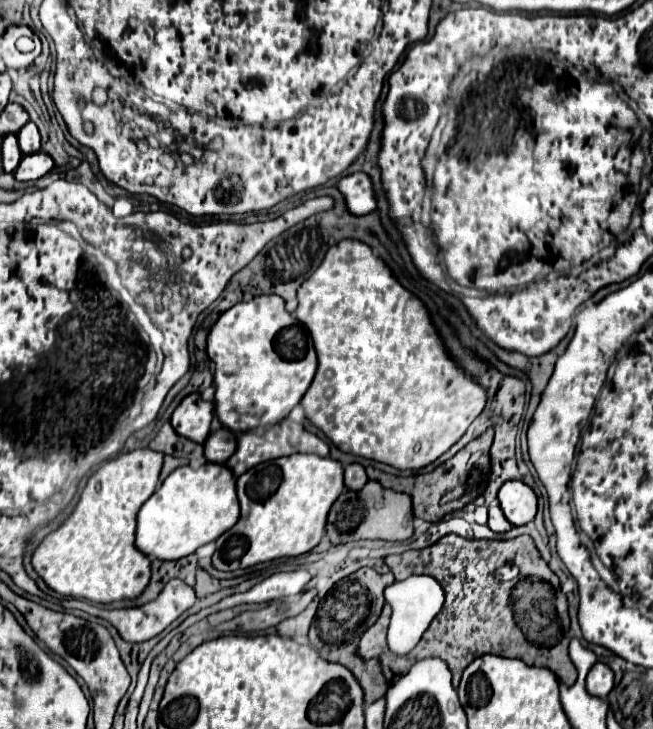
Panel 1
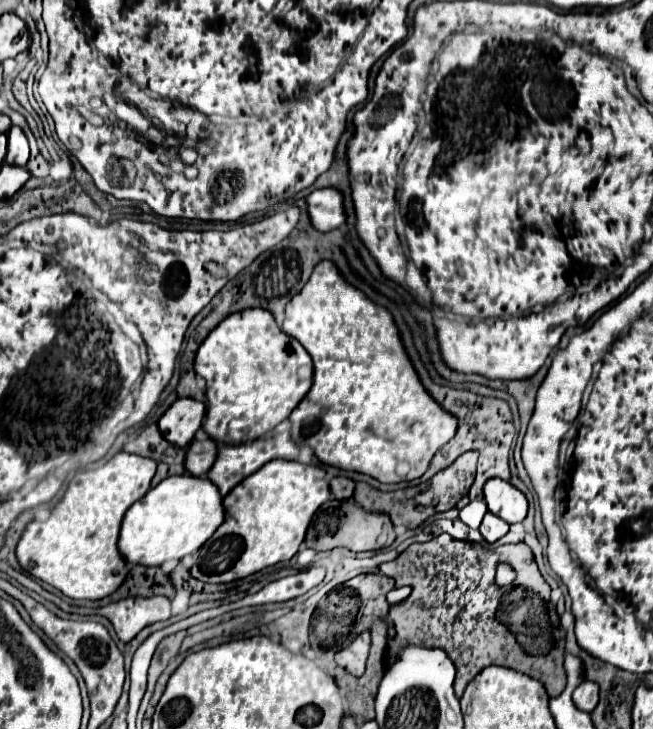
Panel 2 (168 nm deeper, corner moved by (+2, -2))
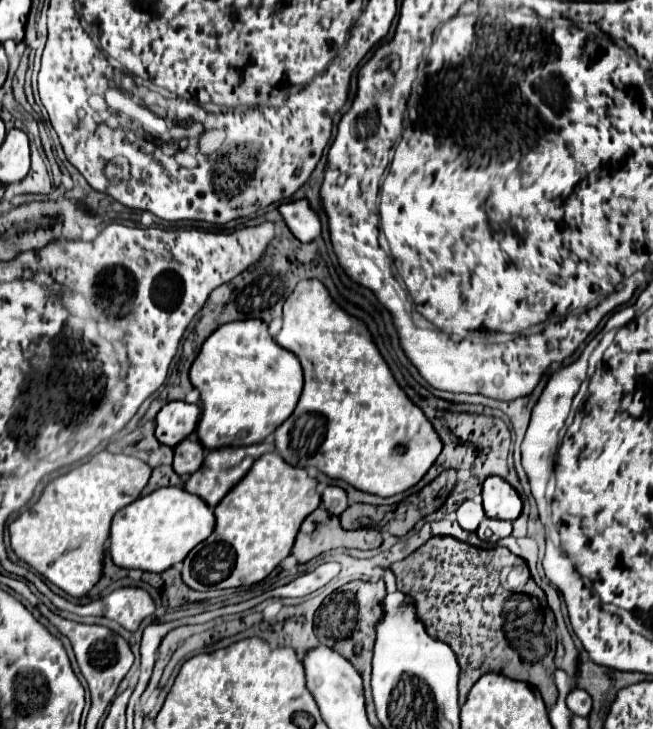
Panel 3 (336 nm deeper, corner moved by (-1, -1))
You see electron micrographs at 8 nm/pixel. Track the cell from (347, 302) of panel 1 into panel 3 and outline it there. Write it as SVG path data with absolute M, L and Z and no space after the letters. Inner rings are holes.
M306 279L296 285L284 303L284 323L276 337L282 349L292 351L302 363L304 389L300 401L276 431L274 445L286 463L294 467L316 467L330 479L342 479L358 491L392 497L416 485L422 475L432 467L442 451L442 441L436 435L426 415L402 393L394 381L386 361L380 357L366 327L350 319L328 295L328 289L318 279Z

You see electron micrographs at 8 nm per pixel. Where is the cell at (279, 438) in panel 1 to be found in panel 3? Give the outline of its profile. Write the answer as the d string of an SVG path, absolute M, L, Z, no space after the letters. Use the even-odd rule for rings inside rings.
M256 443L250 447L222 447L218 451L208 451L204 457L202 467L192 473L184 485L184 491L190 491L192 495L198 495L202 501L206 501L208 507L216 507L220 503L220 499L248 473L248 469L252 467L252 463L264 455L274 451L272 443Z

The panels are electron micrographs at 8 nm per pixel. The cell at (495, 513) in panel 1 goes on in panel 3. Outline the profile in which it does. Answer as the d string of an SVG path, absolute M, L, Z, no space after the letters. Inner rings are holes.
M484 519L476 531L476 535L482 541L490 541L496 543L498 539L504 539L512 533L512 523L510 521L498 521L498 519Z

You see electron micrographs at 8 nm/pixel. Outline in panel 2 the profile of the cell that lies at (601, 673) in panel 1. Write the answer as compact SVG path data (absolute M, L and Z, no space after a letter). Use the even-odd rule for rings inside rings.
M583 680L577 686L577 690L573 692L573 700L575 700L577 708L591 712L591 708L595 708L595 704L599 702L599 688L595 688L595 684L591 684L591 680Z

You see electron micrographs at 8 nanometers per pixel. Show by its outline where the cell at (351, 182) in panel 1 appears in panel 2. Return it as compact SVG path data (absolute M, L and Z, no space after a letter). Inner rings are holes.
M337 188L313 190L307 196L309 216L317 230L329 232L347 222L347 212L343 210L343 192Z

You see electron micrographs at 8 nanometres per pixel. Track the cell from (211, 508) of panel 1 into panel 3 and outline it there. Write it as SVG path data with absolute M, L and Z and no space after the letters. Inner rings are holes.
M162 487L150 495L138 497L112 519L108 553L122 569L142 569L162 573L174 563L182 561L190 549L202 543L214 531L212 509L180 487Z

